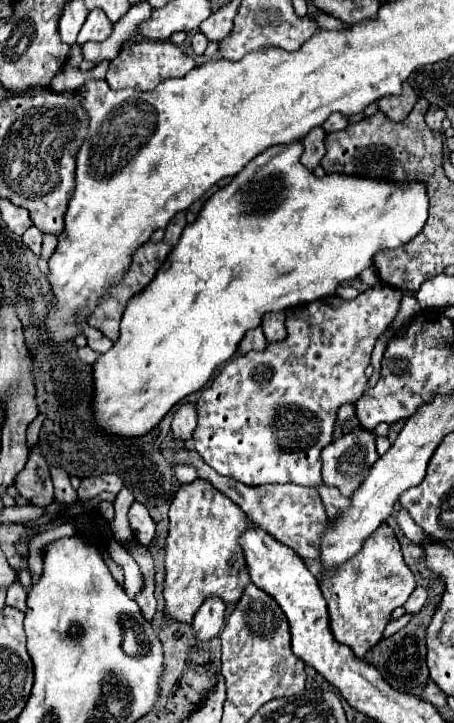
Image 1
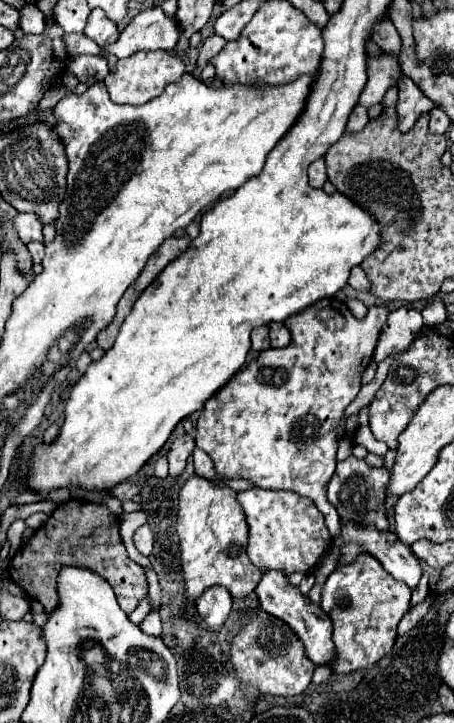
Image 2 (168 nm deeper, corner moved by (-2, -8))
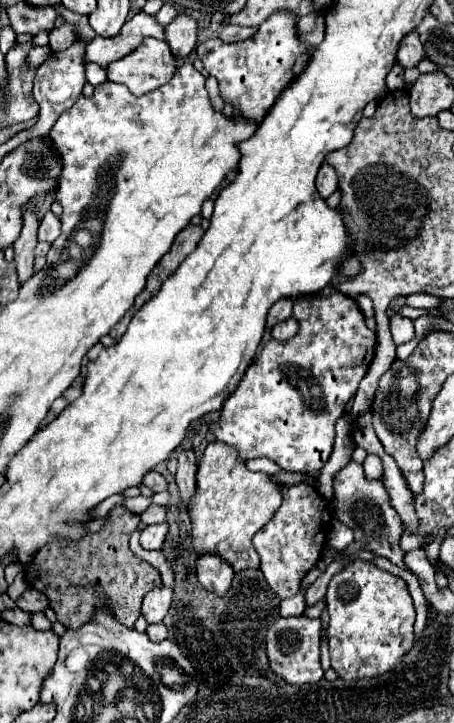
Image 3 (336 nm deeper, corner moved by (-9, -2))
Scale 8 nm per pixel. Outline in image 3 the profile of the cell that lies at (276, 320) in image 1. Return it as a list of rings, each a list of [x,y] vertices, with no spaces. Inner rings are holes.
[[[294,317],[278,323],[278,325],[272,329],[272,337],[274,337],[276,341],[288,341],[288,339],[292,339],[296,333],[298,333],[298,323],[296,323]]]

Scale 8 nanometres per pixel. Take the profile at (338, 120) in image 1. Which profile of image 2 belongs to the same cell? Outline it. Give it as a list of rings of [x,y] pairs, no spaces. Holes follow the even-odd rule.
[[[357,105],[349,117],[349,123],[347,123],[347,131],[349,133],[355,133],[355,131],[361,131],[365,125],[367,125],[369,117],[367,117],[367,109]]]

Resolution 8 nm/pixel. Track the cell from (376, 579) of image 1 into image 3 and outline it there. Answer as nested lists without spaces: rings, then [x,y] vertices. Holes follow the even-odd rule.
[[[356,559],[344,567],[338,575],[332,577],[326,593],[326,605],[330,613],[328,625],[328,645],[330,645],[330,661],[332,669],[342,679],[362,679],[382,675],[382,671],[390,671],[404,653],[410,651],[414,643],[414,605],[408,593],[408,585],[404,579],[378,569],[372,561]]]

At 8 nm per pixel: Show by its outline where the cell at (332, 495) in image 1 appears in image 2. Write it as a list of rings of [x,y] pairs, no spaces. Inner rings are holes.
[[[343,523],[341,535],[333,541],[341,547],[347,541],[357,541],[367,547],[367,551],[377,557],[377,561],[385,567],[389,575],[397,581],[403,581],[411,591],[417,589],[421,579],[421,565],[419,559],[413,555],[411,547],[395,541],[393,533],[377,531],[373,525],[359,527],[355,523]]]

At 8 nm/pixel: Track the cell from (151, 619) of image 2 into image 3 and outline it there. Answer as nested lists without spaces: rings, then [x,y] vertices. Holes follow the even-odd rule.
[[[150,623],[148,629],[146,629],[146,633],[148,633],[148,637],[150,637],[152,641],[162,641],[162,639],[166,639],[166,627],[164,627],[164,623]]]

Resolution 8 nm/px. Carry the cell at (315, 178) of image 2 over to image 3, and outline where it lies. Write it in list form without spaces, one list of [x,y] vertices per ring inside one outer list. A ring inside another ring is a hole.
[[[322,163],[318,177],[316,177],[316,189],[318,189],[320,197],[324,197],[324,199],[328,199],[338,189],[338,177],[336,177],[336,171],[332,165]]]

